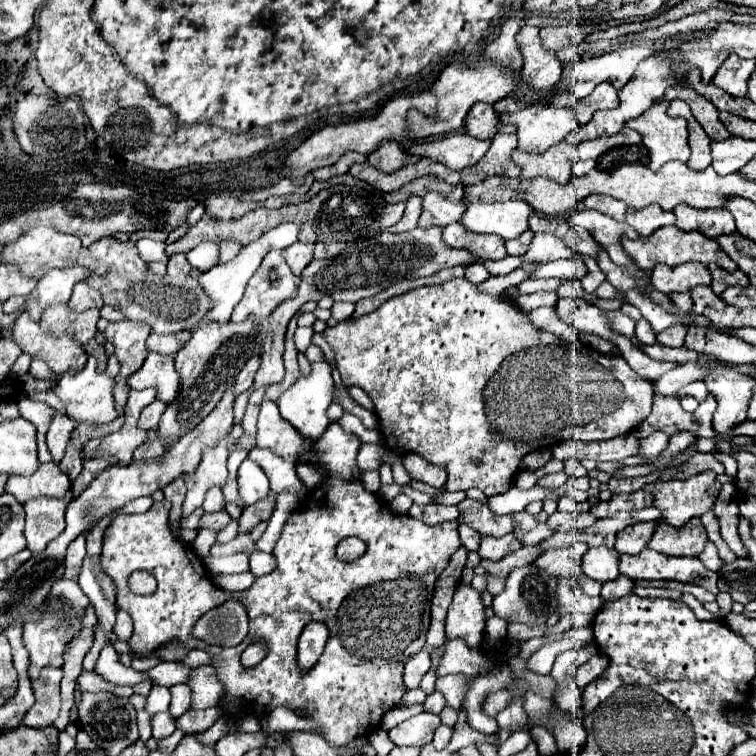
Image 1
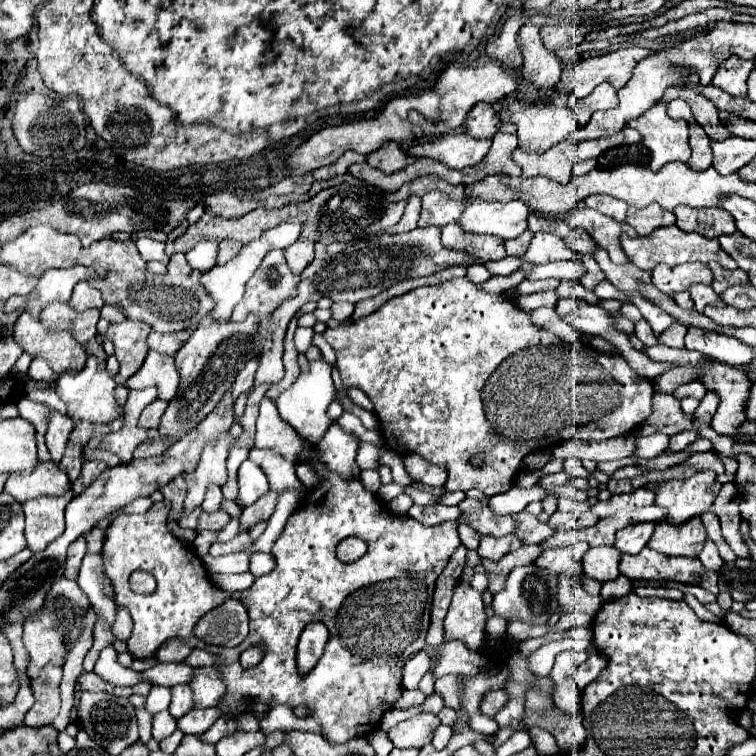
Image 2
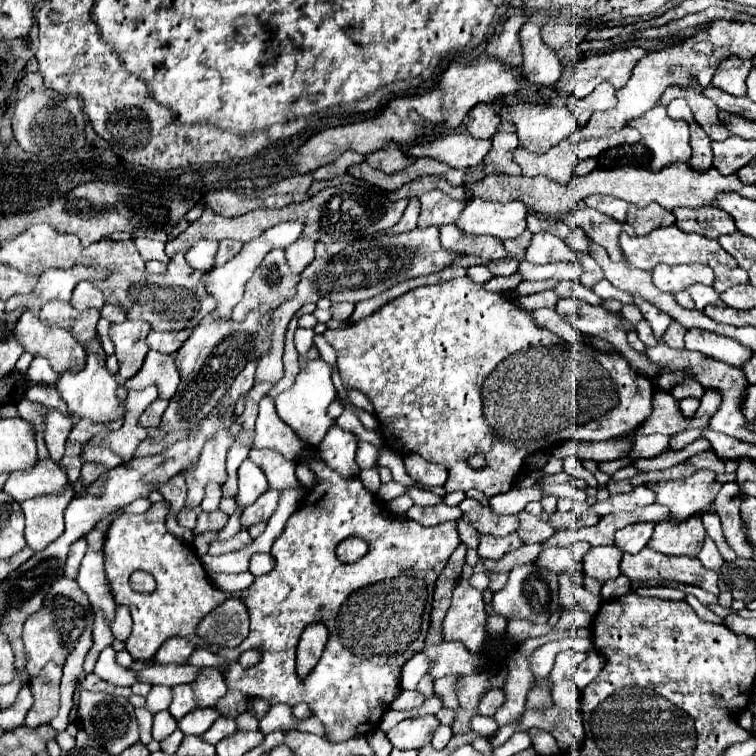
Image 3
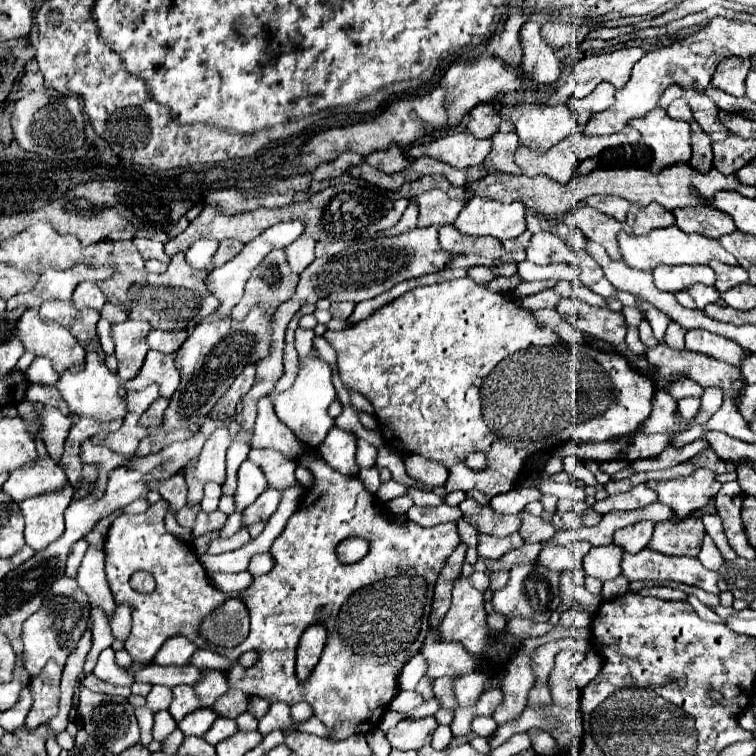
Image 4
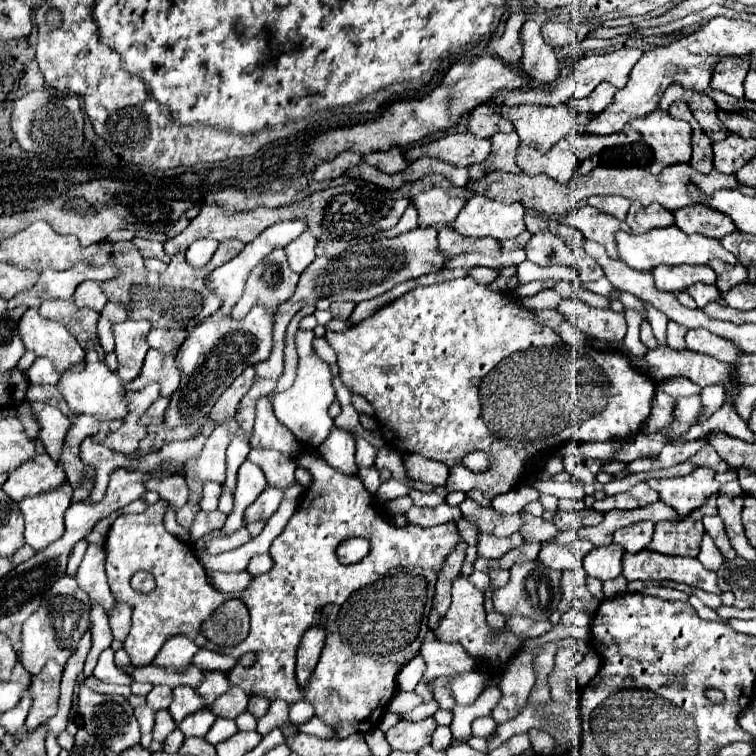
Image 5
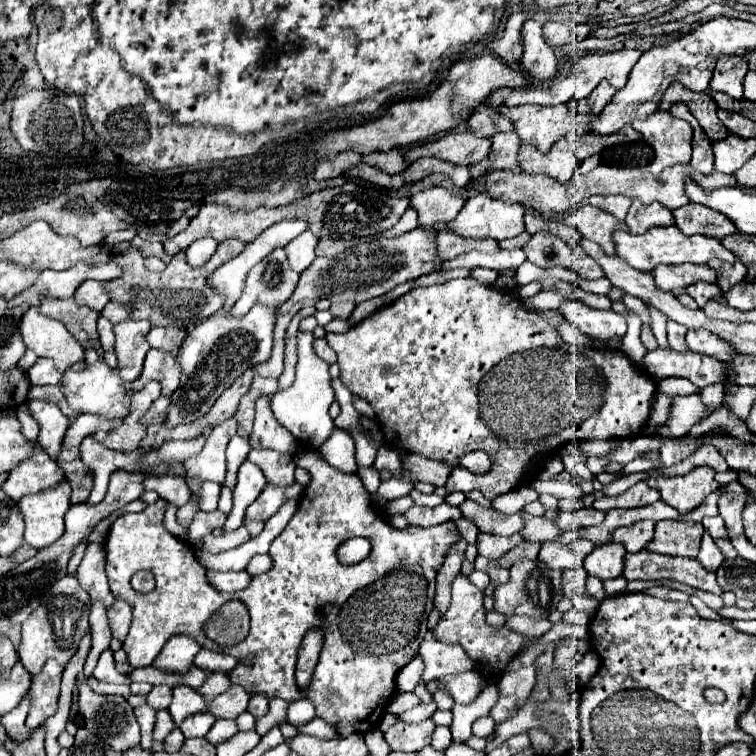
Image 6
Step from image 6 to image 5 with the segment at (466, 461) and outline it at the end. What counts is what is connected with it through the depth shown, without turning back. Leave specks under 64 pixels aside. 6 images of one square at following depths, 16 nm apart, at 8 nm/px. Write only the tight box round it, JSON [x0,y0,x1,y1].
[464,452,488,472]

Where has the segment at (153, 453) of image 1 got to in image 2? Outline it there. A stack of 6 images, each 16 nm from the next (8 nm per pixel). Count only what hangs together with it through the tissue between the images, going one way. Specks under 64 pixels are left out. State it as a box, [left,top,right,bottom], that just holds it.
[133,430,168,459]

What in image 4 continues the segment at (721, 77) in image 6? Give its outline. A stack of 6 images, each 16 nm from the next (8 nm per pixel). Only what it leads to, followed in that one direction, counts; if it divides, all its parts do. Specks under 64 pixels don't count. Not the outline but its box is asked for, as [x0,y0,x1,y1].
[712,56,750,96]

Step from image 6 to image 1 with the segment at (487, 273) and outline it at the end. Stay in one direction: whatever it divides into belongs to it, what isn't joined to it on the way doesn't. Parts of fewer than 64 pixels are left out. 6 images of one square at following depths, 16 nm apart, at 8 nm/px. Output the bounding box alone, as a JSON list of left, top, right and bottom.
[464,262,490,284]

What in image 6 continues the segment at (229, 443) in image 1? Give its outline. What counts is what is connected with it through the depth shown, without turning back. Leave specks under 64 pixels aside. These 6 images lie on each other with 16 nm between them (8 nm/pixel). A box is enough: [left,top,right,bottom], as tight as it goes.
[184,418,238,500]

